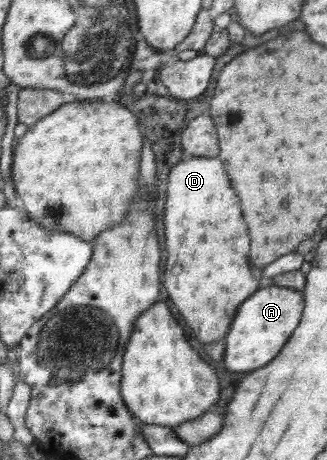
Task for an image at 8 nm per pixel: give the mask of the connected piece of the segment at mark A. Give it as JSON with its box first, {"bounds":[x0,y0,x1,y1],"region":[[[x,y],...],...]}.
{"bounds":[226,283,305,372],"region":[[[268,283],[266,288],[254,292],[246,304],[238,309],[238,318],[233,320],[234,328],[230,328],[230,336],[226,336],[226,368],[232,372],[246,372],[266,366],[278,351],[290,339],[296,326],[299,325],[305,300],[298,289]]]}

